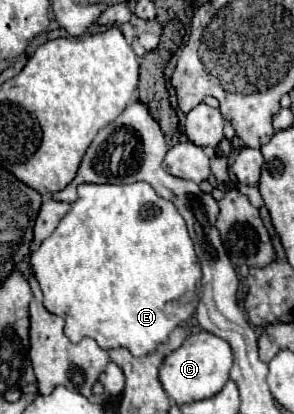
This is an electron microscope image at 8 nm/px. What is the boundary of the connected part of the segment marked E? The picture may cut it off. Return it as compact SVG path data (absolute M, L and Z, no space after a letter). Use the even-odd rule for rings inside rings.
M143 181L131 185L85 183L77 187L77 193L79 199L57 229L29 255L29 271L45 295L43 305L53 315L65 319L65 335L71 343L91 337L105 351L125 347L135 357L149 355L167 343L169 333L187 321L197 307L201 267L185 221L171 201L161 199Z

